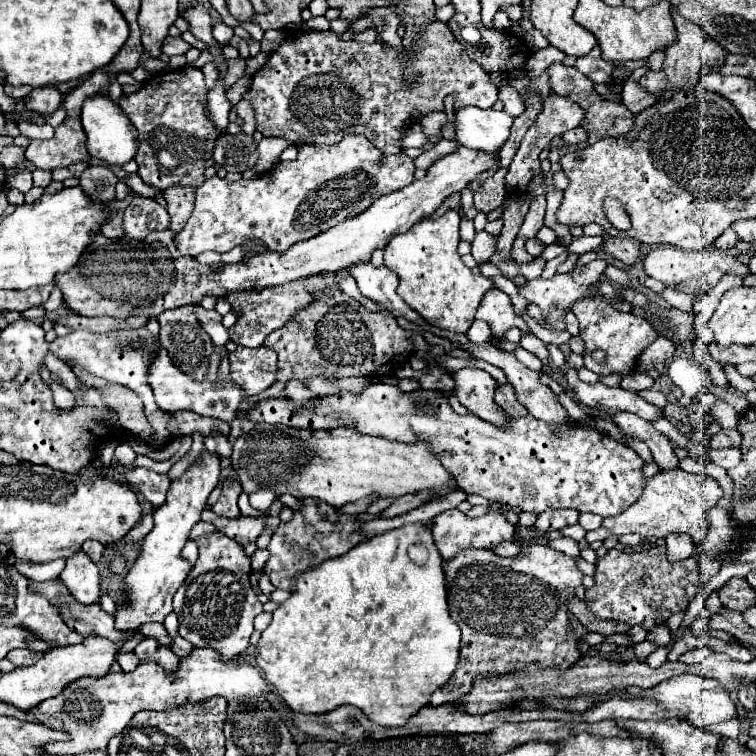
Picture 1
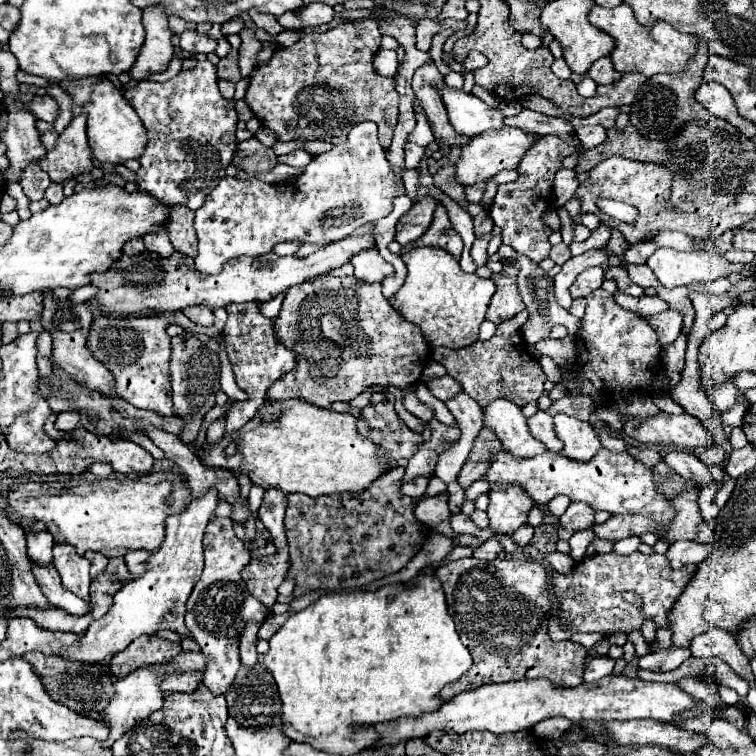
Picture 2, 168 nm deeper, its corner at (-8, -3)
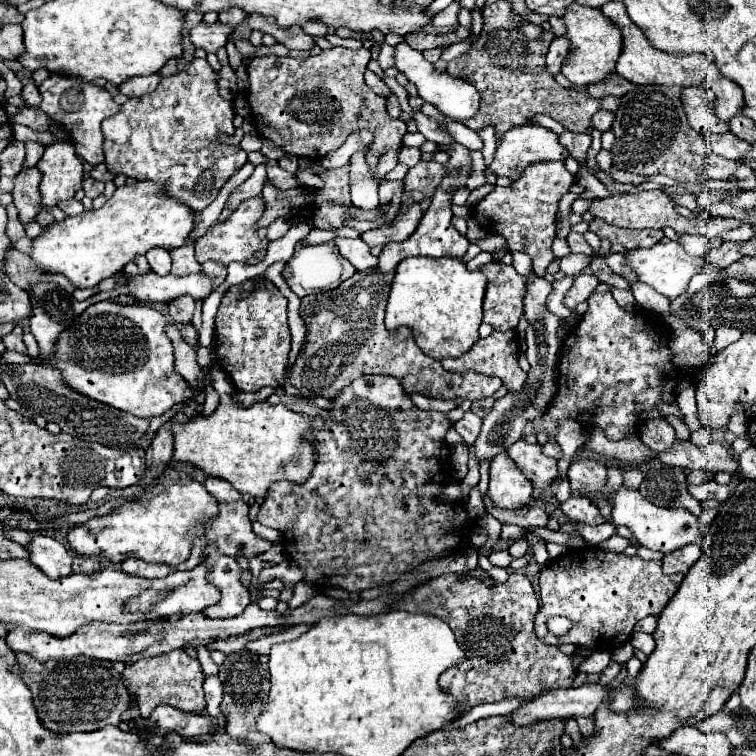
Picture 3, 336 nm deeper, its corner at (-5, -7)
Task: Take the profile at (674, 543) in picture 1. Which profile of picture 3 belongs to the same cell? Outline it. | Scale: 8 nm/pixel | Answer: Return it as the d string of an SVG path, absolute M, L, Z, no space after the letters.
M692 543L692 545L686 545L682 549L676 549L672 553L668 553L664 557L664 573L666 575L672 575L672 573L686 573L700 557L702 549L698 543Z

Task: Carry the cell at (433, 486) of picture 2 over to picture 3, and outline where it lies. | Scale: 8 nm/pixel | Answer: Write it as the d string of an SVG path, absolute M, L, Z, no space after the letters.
M483 496L486 511L493 515L501 524L508 523L521 527L547 527L548 516L538 507L523 507L520 510L502 510L493 506L488 496Z

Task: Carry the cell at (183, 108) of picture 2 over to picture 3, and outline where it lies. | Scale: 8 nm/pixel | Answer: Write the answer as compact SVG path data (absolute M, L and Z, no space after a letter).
M194 59L188 65L188 71L176 73L160 81L156 91L144 97L128 99L114 117L104 119L104 157L106 167L116 175L126 175L136 181L154 181L164 185L170 197L184 201L192 211L202 211L208 207L224 183L248 161L248 153L240 147L220 147L218 133L234 133L234 107L230 101L224 101L218 93L218 73L208 65L206 59Z

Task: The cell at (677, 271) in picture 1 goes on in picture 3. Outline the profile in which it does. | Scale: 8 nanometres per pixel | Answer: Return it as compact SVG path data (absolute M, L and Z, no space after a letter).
M662 241L650 249L630 249L630 251L624 251L624 259L628 267L636 273L638 281L654 287L658 293L666 295L668 299L676 299L678 295L682 295L688 289L688 283L696 273L714 271L714 267L706 259L690 257L678 241Z

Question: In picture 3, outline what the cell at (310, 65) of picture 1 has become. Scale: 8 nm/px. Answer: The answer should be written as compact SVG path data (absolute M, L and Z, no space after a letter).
M332 47L304 59L276 55L254 57L248 67L248 103L260 137L274 141L288 155L306 159L326 157L356 129L372 131L374 141L368 151L378 157L390 149L400 149L406 123L390 117L386 99L366 85L364 71L368 61L370 51L364 47L358 51Z

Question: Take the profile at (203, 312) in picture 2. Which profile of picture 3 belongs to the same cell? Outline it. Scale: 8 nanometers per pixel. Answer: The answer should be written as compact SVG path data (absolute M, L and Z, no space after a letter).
M188 295L180 299L172 299L172 303L168 303L168 309L174 323L190 323L194 313L194 299L188 299Z

